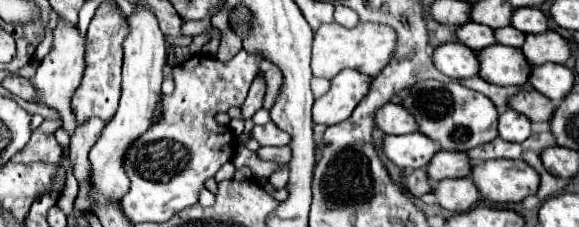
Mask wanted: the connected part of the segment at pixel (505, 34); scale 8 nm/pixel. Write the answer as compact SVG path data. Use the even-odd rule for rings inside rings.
M512 26L498 28L494 34L496 34L498 44L506 44L506 46L514 46L514 48L520 48L520 46L524 44L524 38L526 38L524 32L518 32L518 30L512 28Z

